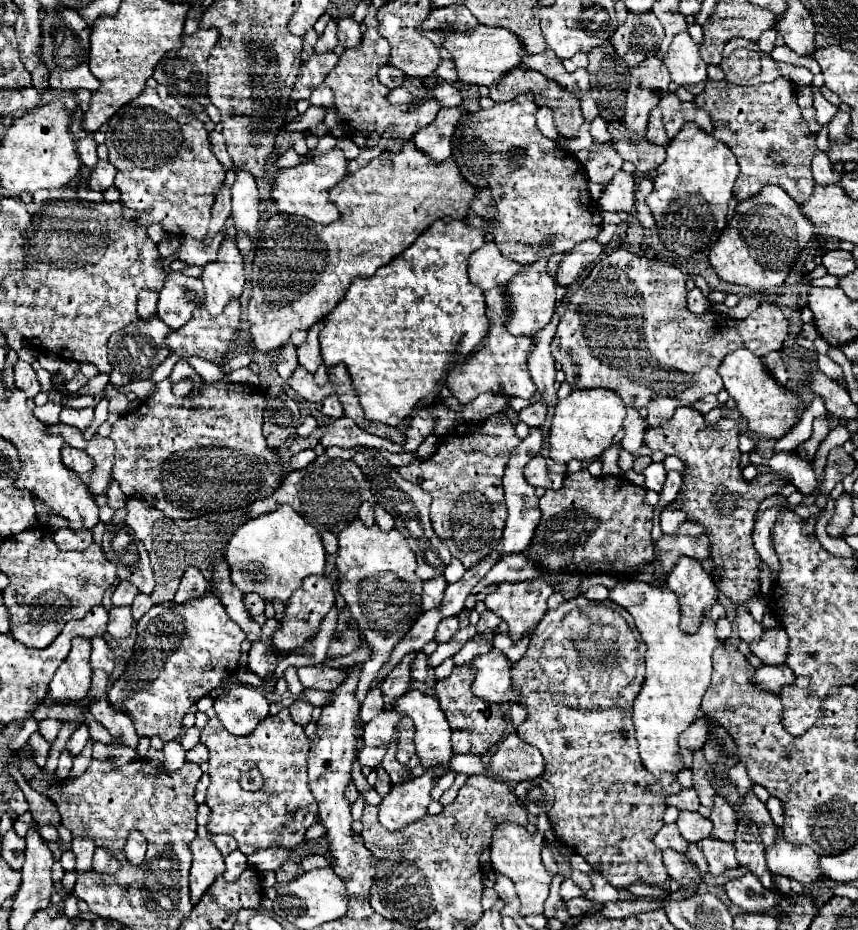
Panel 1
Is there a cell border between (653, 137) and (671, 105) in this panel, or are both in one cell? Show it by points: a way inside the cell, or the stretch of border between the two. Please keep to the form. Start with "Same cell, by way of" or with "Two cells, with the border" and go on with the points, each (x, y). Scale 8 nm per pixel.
Two cells, with the border (658, 106), (662, 110), (662, 121), (664, 124), (664, 129), (666, 130), (666, 135), (668, 136), (669, 140)

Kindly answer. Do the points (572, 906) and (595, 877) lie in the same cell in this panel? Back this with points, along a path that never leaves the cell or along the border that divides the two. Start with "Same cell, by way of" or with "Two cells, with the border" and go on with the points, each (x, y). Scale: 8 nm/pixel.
Two cells, with the border (584, 896), (586, 896), (587, 900), (593, 901), (597, 904), (604, 904)

